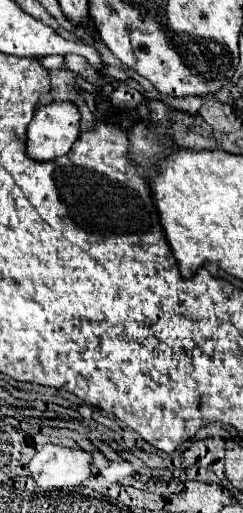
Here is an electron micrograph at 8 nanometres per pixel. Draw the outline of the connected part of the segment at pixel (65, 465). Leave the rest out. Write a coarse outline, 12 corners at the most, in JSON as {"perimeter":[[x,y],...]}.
{"perimeter":[[46,444],[28,464],[42,490],[74,488],[92,454]]}

